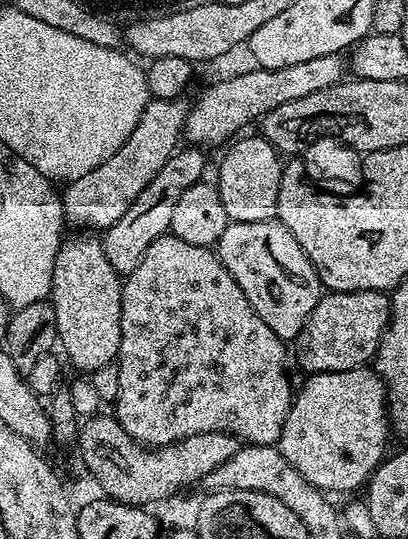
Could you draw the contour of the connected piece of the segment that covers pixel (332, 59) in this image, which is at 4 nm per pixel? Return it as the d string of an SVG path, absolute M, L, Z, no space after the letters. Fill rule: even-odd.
M339 52L326 54L322 58L309 58L307 62L297 62L294 66L281 68L253 67L253 72L240 72L229 80L220 80L212 84L189 107L184 123L183 139L192 146L220 144L231 141L237 134L243 133L247 124L255 125L268 112L286 102L298 102L298 98L307 98L340 83L346 76L346 60Z

